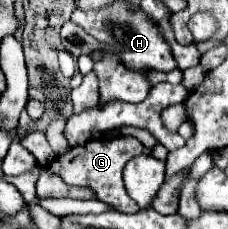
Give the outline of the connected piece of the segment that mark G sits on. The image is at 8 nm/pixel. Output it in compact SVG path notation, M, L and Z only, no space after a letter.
M136 137L92 139L80 147L72 147L66 155L56 157L48 165L48 169L52 173L60 175L68 185L82 185L82 187L94 189L98 201L104 201L122 213L138 213L140 207L136 203L132 203L132 199L126 193L126 187L122 183L122 169L134 155L140 155L142 151L144 151L144 145Z

